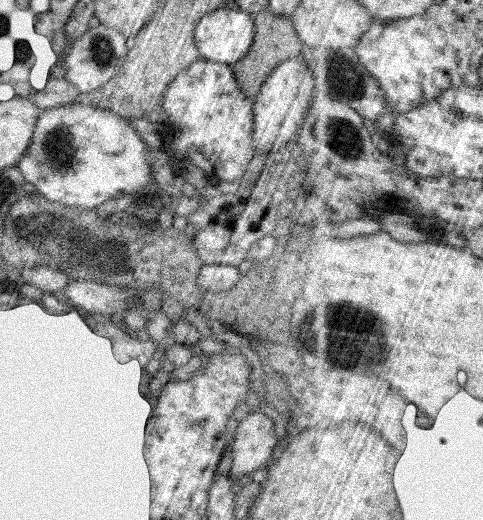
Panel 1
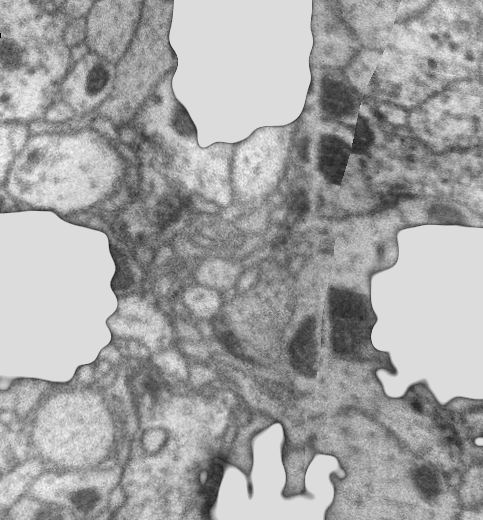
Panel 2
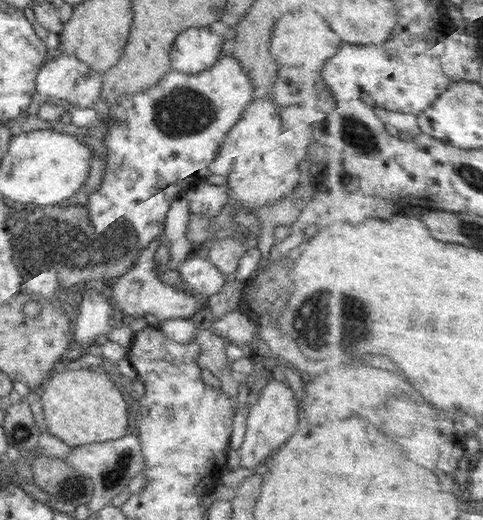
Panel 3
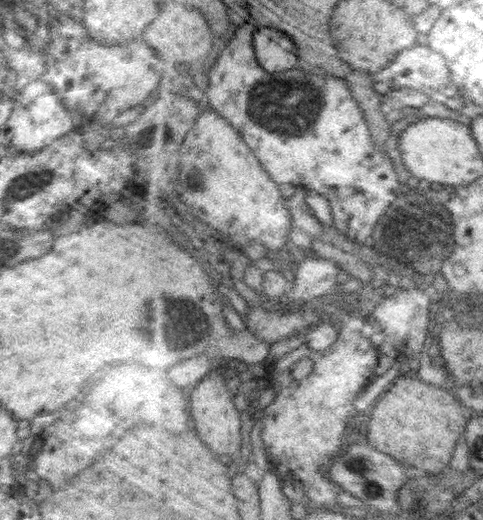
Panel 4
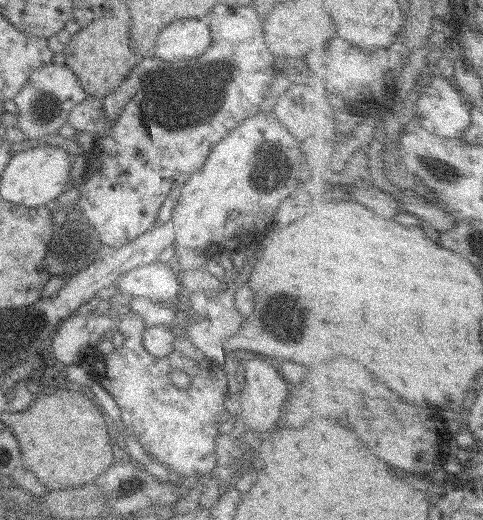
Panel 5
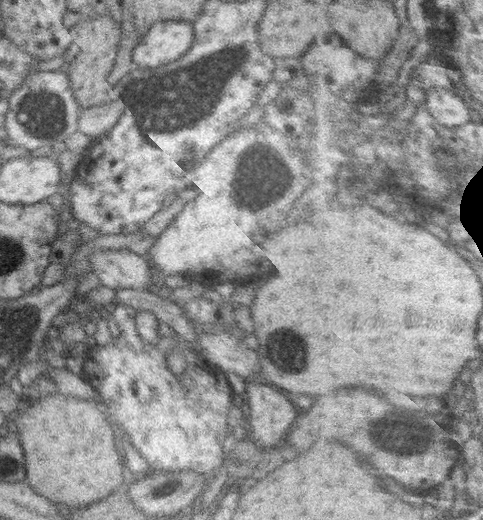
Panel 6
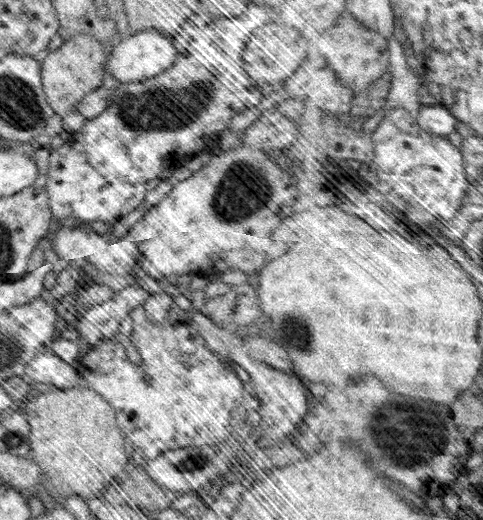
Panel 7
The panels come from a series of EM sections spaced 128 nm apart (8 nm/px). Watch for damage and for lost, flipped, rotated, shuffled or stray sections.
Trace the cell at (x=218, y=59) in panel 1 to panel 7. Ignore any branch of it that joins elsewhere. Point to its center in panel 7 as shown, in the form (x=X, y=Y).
(x=144, y=56)

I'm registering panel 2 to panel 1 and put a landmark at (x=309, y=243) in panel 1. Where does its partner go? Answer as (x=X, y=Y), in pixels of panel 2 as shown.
(x=305, y=263)

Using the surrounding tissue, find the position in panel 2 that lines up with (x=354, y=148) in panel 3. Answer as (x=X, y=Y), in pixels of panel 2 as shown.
(x=333, y=174)

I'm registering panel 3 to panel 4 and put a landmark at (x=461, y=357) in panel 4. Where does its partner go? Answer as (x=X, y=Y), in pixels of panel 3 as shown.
(x=35, y=352)

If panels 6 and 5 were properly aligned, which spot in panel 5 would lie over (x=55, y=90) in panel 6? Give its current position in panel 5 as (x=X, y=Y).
(x=48, y=84)

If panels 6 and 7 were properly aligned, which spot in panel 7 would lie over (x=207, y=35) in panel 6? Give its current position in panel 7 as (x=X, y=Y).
(x=197, y=48)

